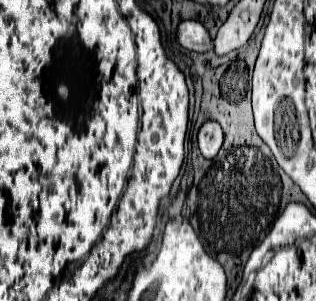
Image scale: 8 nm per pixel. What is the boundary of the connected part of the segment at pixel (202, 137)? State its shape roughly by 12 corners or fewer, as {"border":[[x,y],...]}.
{"border":[[206,120],[198,130],[198,148],[204,158],[218,154],[222,128]]}

